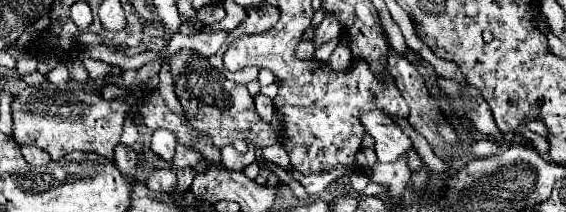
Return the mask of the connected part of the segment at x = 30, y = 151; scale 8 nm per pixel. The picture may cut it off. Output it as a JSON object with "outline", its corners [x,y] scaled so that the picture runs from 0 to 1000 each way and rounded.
{"outline":[[[41,689],[37,717],[41,717],[41,745],[44,745],[51,774],[87,774],[87,764],[90,764],[87,726],[83,726],[80,708],[62,698],[62,689]]]}

